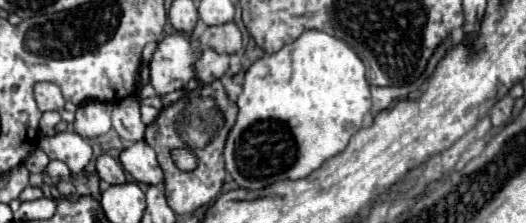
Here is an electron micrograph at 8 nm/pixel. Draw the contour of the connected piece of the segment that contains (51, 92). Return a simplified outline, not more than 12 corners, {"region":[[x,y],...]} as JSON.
{"region":[[40,82],[34,98],[40,112],[62,110],[64,96],[52,82]]}

